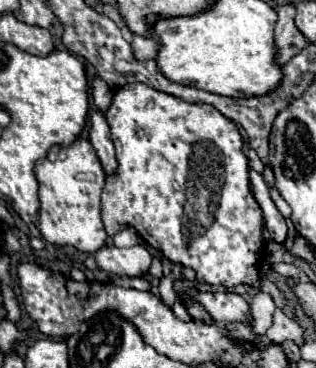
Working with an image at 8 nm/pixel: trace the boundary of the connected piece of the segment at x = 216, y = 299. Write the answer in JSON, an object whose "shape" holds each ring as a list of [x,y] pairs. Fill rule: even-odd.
{"shape":[[[189,290],[183,294],[185,298],[195,298],[201,302],[213,320],[225,320],[225,322],[245,322],[245,314],[249,310],[249,304],[233,292],[221,292],[221,294],[203,294],[199,290]]]}

